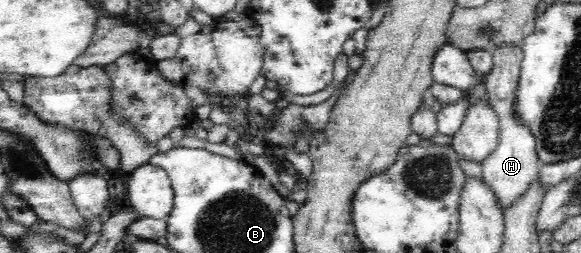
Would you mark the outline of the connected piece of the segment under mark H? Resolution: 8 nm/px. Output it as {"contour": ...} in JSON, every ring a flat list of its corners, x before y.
{"contour":[[499,44,493,52,493,66,484,80,487,99,498,115,498,136,493,152,481,160,482,179,492,188,497,204,500,204,503,211,511,208,513,200,517,200,517,196,521,196,529,184,533,184,541,167,532,130,521,124,521,118,517,117,516,90,522,60,521,46]]}

